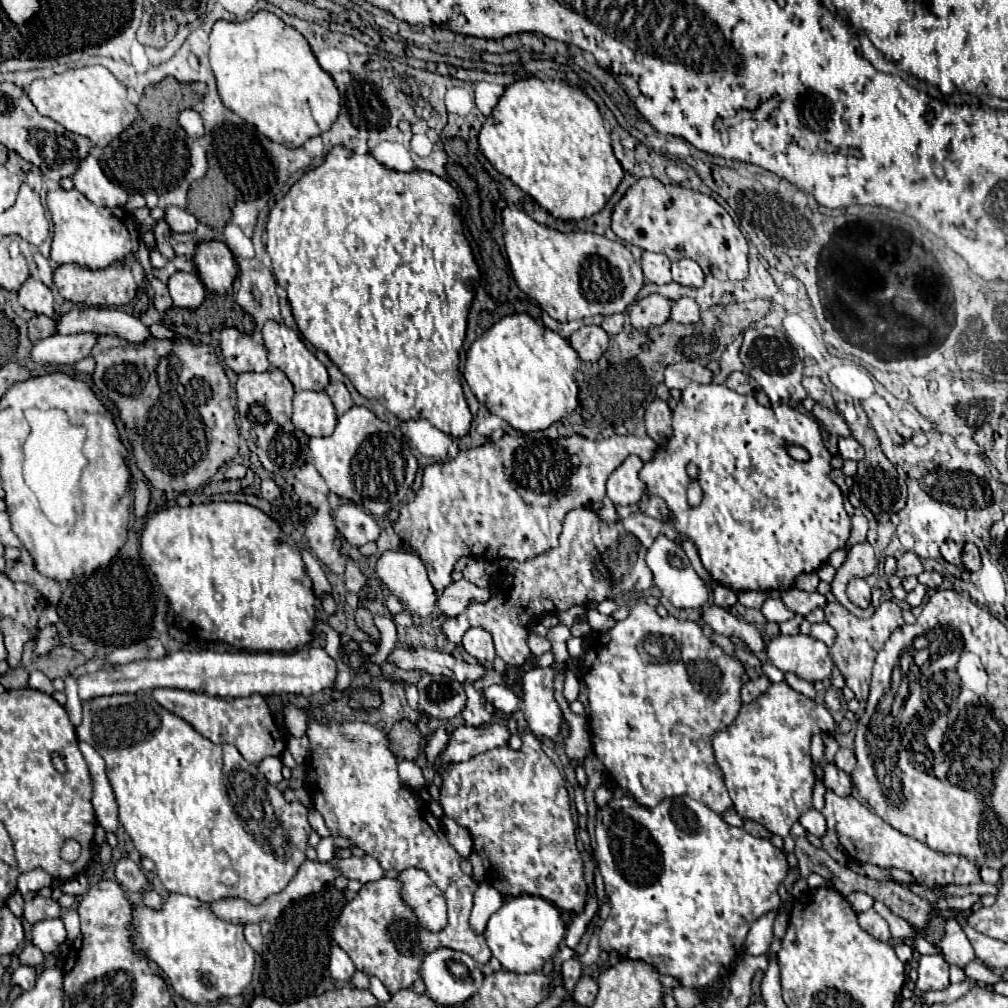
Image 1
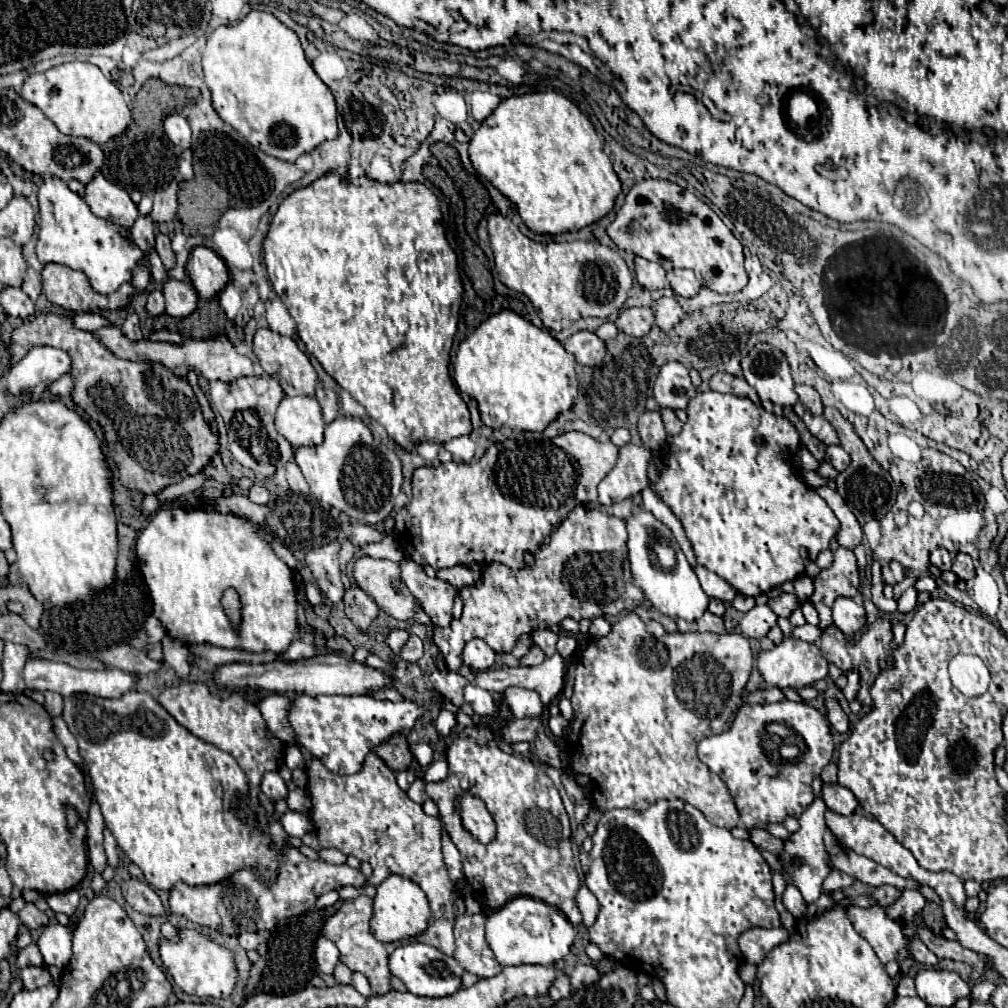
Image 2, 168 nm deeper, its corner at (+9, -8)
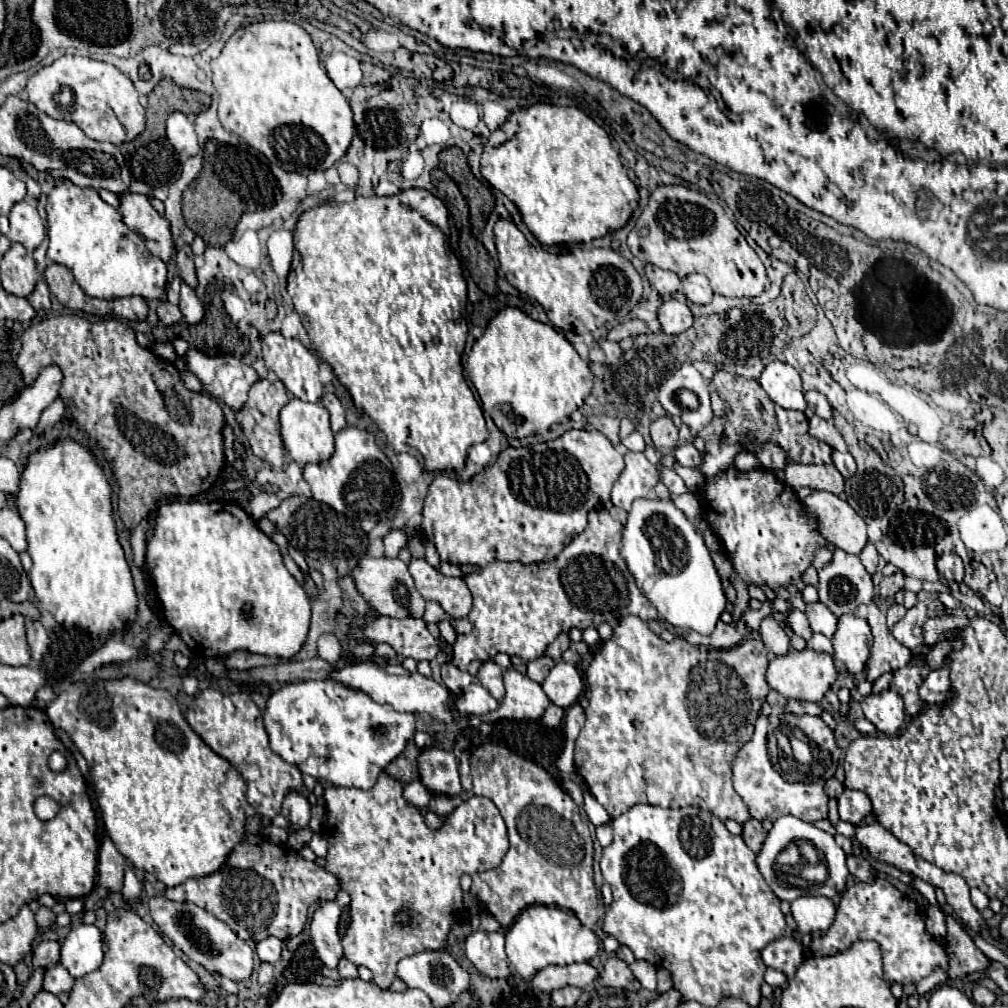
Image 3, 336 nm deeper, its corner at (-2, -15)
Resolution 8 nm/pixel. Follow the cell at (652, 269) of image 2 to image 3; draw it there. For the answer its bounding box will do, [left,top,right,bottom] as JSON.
[645,263,687,302]

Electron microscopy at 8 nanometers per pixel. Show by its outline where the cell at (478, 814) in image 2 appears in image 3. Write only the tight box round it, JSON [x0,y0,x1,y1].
[321,771,509,991]

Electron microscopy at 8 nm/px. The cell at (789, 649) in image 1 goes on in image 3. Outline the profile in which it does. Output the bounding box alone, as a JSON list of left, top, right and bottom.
[767,647,837,701]

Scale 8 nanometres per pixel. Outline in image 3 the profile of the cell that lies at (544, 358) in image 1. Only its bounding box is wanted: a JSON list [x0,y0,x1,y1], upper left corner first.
[465,307,593,433]

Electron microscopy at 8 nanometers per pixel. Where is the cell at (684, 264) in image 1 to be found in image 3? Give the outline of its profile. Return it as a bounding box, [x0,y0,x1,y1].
[683,273,713,303]

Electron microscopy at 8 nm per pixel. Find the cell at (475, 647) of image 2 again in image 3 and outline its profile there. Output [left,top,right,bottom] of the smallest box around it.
[477,659,505,701]

